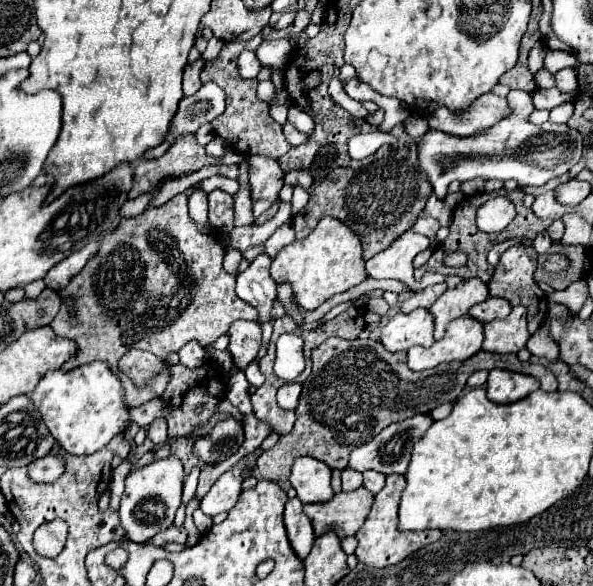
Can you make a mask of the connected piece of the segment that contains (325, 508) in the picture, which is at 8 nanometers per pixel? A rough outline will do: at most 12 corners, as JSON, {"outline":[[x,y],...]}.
{"outline":[[365,487],[305,505],[315,535],[355,535],[373,507]]}

